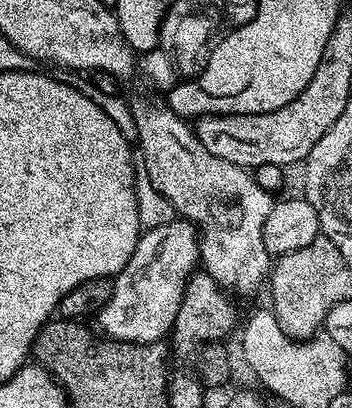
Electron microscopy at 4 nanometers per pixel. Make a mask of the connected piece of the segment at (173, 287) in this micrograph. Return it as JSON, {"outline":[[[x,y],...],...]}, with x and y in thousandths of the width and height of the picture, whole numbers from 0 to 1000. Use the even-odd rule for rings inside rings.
{"outline":[[[494,539],[474,554],[409,561],[398,571],[378,627],[366,627],[349,664],[324,674],[310,735],[276,765],[284,799],[278,806],[332,838],[449,838],[472,831],[489,811],[494,787],[503,784],[531,689],[568,650],[565,596],[560,554],[543,542]]]}

